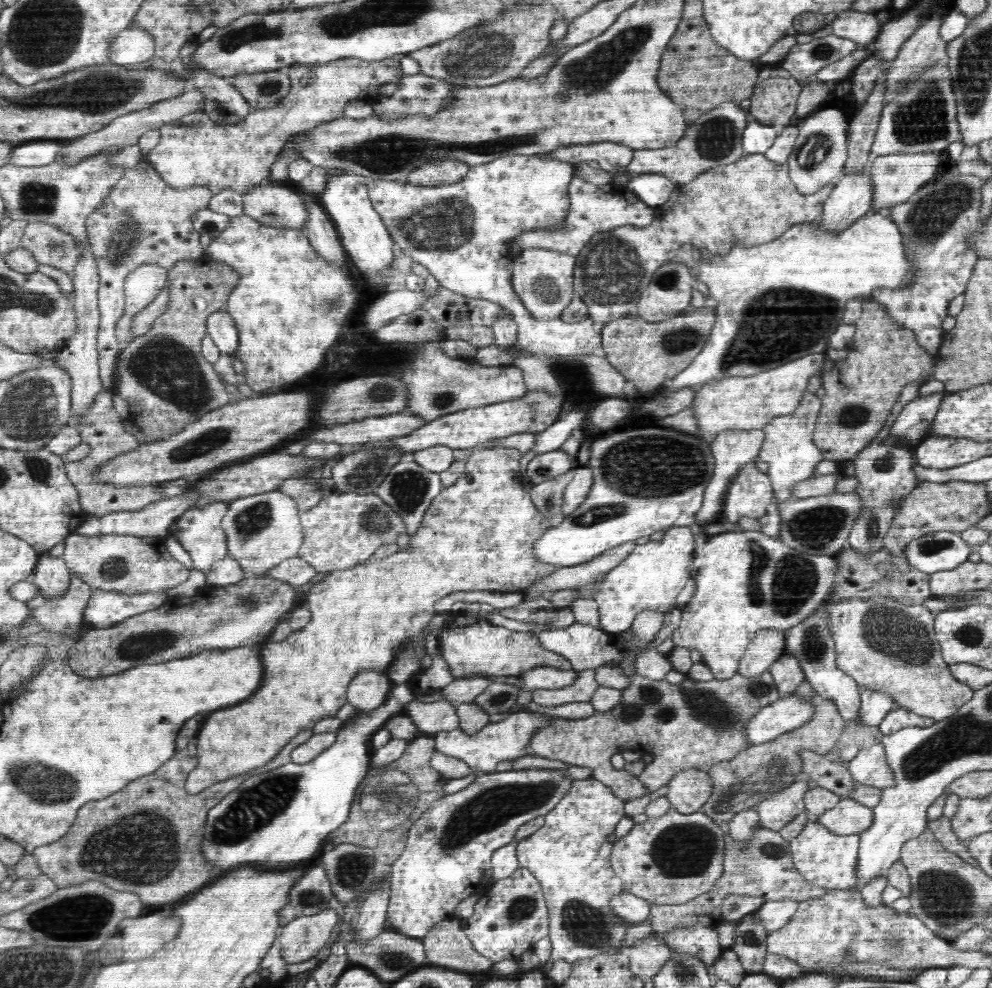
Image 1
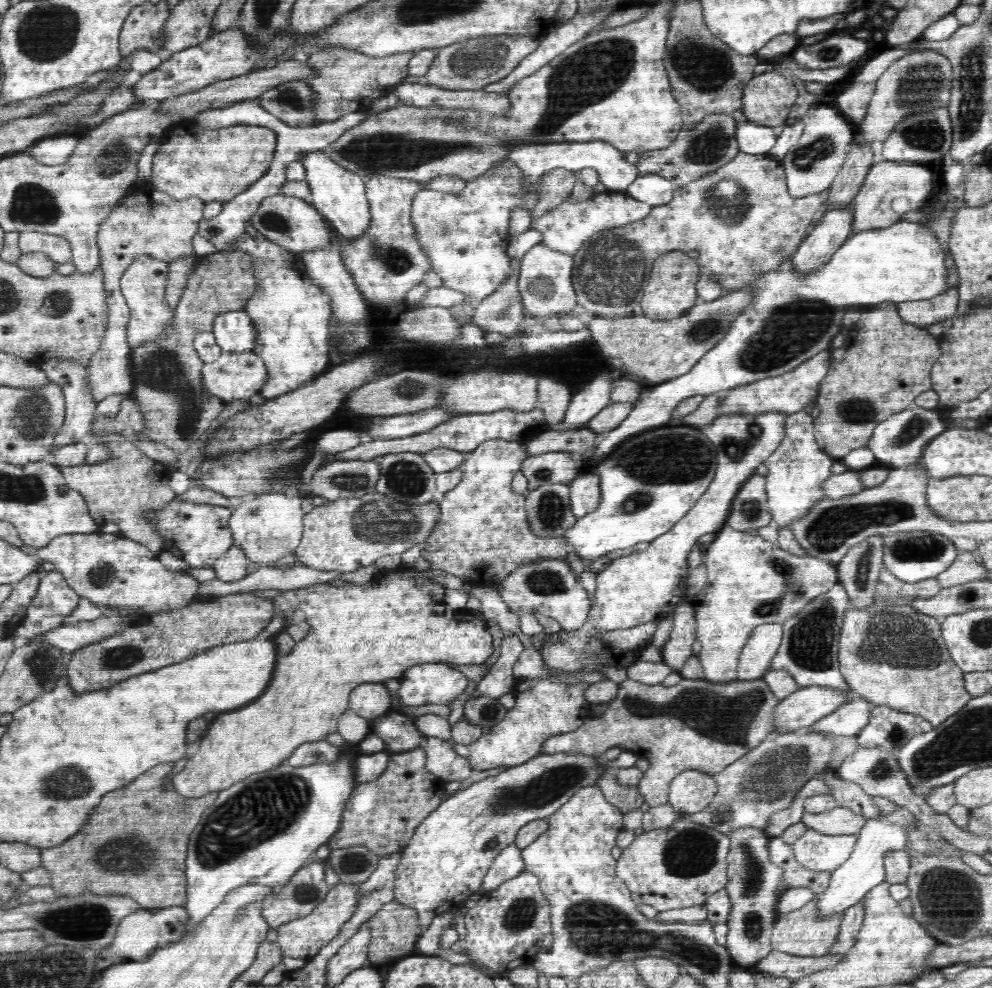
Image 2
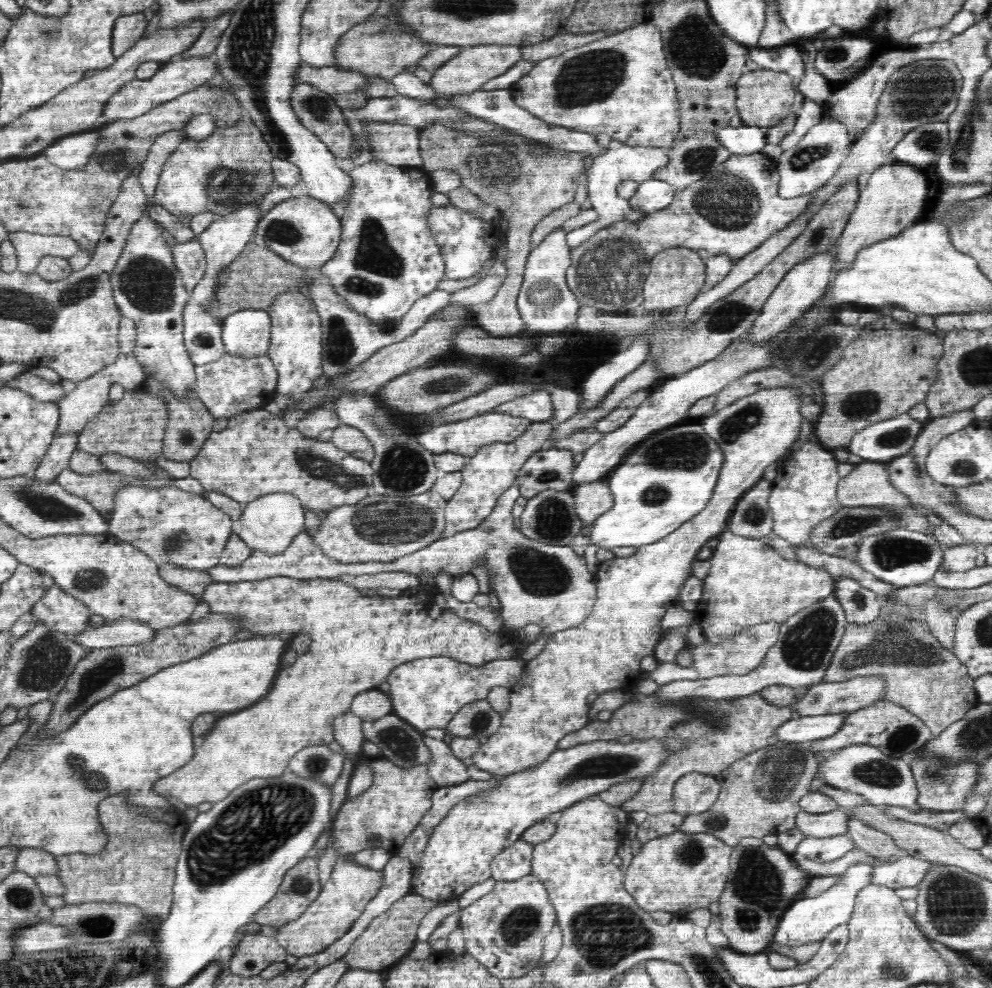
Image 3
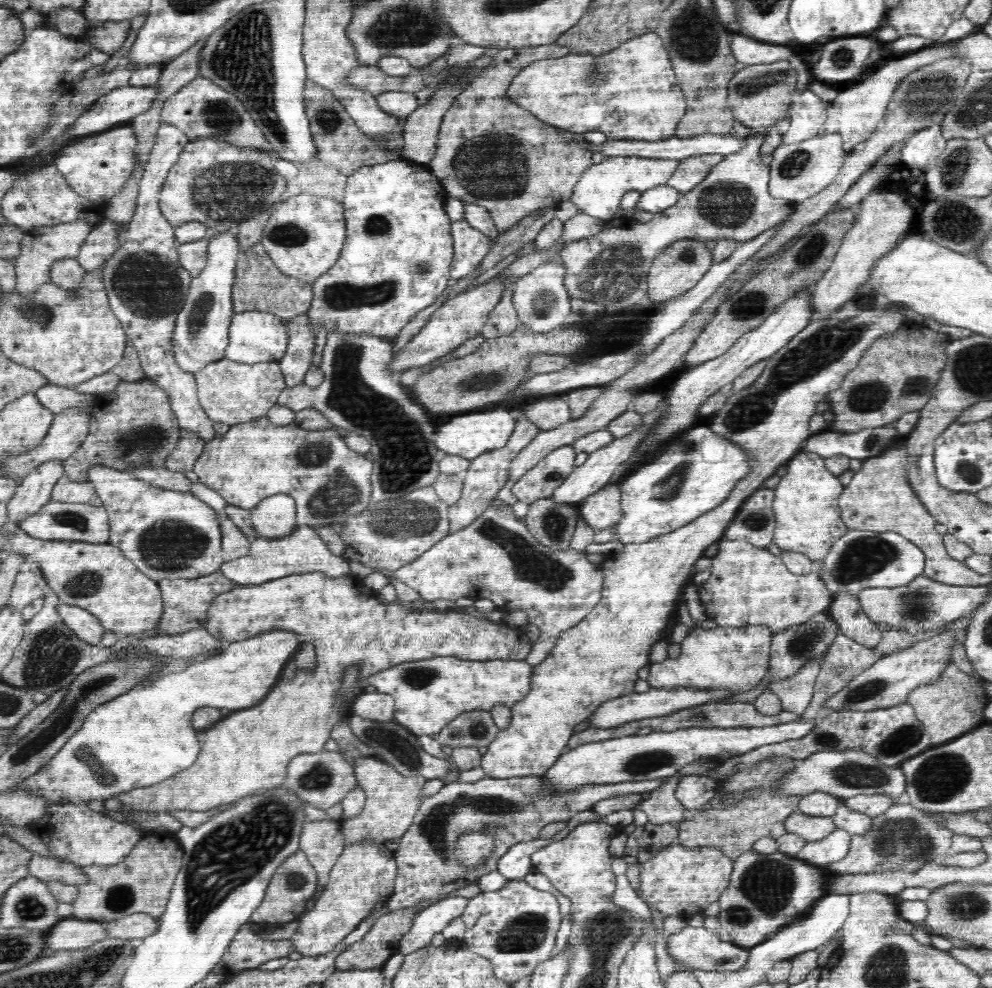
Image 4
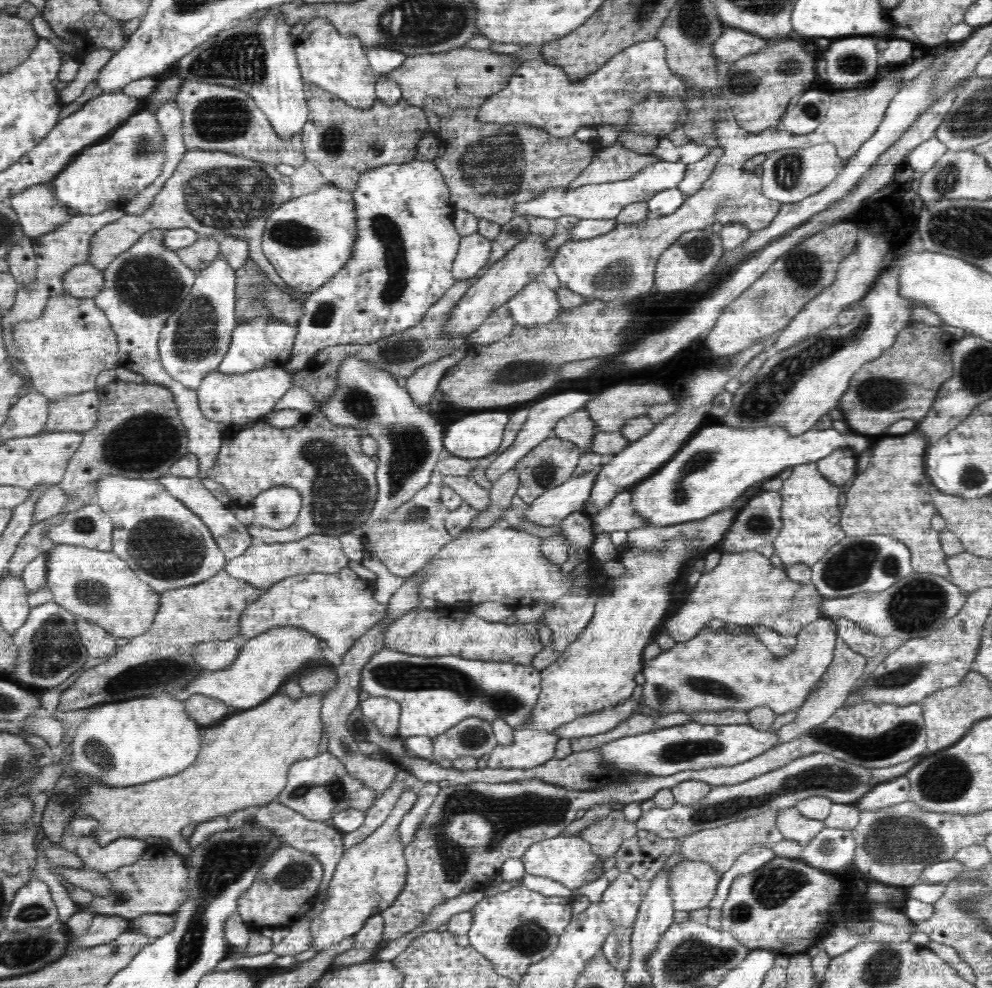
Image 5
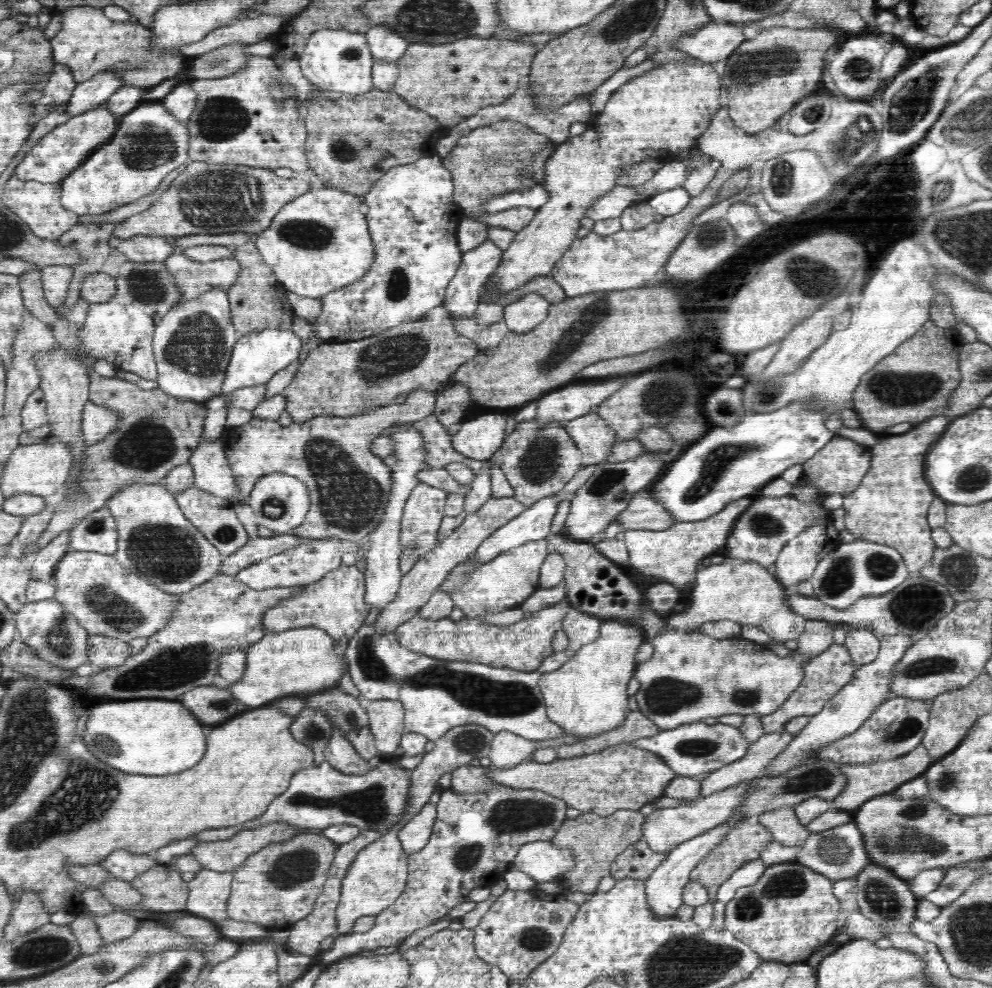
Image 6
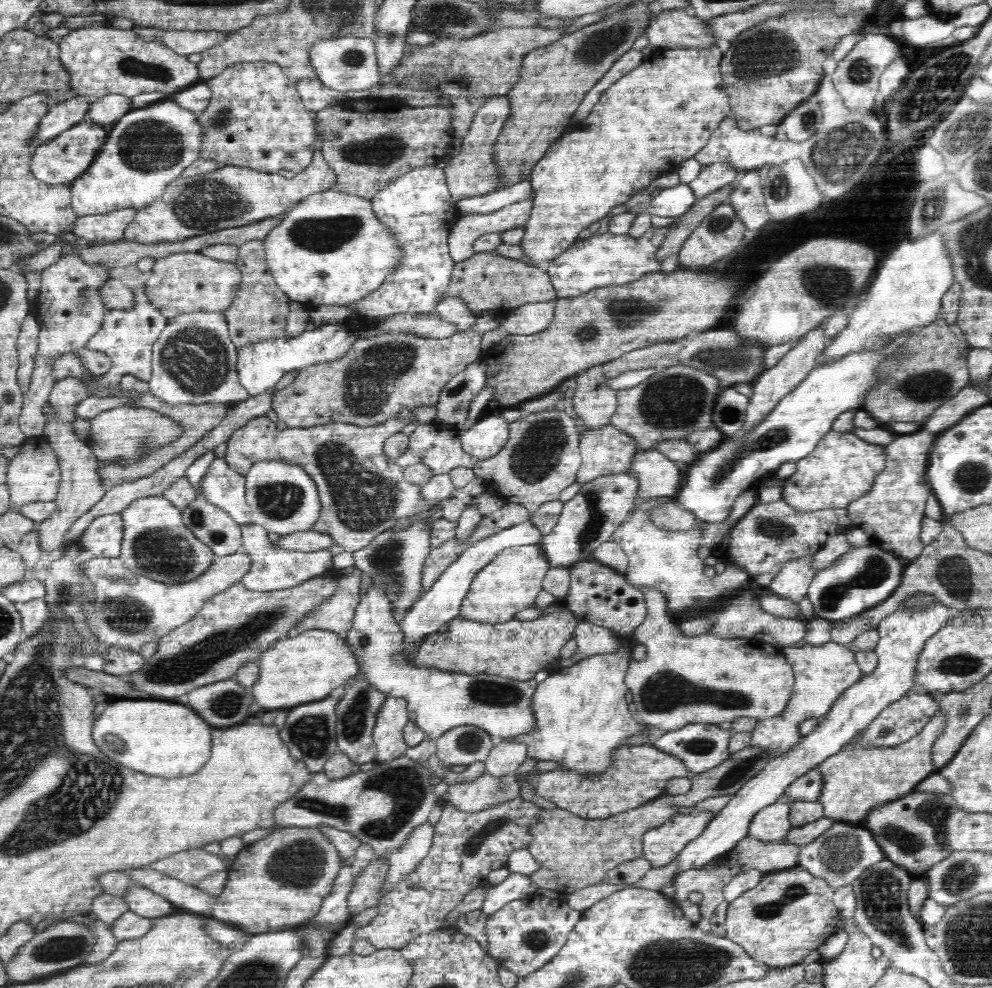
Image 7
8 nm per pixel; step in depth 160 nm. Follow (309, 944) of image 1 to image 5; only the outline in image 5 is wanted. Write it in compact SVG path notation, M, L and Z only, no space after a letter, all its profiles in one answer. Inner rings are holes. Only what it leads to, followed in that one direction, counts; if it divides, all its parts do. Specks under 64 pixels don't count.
M412 787L400 796L391 814L373 834L360 844L343 852L338 861L333 879L327 889L324 911L312 919L312 947L322 951L332 948L338 942L353 937L374 915L380 916L396 901L396 897L406 886L408 865L404 857L399 826L402 818L416 805L420 787Z

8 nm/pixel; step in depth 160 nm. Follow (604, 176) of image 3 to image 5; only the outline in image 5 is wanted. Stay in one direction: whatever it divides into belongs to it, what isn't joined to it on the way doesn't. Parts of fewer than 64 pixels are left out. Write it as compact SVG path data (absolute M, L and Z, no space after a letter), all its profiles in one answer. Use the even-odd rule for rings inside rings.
M660 161L642 168L636 176L616 182L604 184L584 184L578 188L558 187L545 190L544 193L528 202L518 203L513 206L515 216L526 214L550 219L560 216L577 216L579 219L616 219L620 211L628 204L634 202L648 202L654 194L678 186L684 178L687 165L682 163Z

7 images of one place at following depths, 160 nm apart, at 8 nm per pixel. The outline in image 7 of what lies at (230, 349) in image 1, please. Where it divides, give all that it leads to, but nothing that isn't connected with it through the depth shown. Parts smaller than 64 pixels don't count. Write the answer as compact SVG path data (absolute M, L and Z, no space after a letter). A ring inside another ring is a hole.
M339 323L316 327L294 338L270 338L258 344L243 346L238 351L237 358L240 383L248 391L250 397L262 394L264 390L278 384L278 380L288 372L304 371L310 366L333 362L347 356L357 338L345 324Z

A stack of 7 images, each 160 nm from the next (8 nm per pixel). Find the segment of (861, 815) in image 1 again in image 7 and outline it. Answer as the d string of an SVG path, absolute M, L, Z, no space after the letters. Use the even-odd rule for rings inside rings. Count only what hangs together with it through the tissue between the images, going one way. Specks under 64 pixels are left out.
M783 800L766 806L752 819L747 837L766 843L782 843L793 828L789 821L790 810L791 802Z

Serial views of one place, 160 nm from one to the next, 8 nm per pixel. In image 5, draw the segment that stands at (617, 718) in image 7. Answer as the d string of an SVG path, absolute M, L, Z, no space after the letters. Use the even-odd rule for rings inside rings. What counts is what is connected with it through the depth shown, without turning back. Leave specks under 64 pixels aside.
M683 536L670 538L670 542L664 546L662 552L647 552L627 544L620 552L619 560L626 567L625 575L621 577L604 578L604 594L600 594L595 604L594 616L588 622L588 626L582 630L582 634L568 644L554 664L541 671L541 690L536 706L530 714L529 724L514 730L514 738L508 746L497 744L489 754L488 768L506 768L507 770L528 770L544 764L554 758L554 747L560 739L553 734L555 728L567 725L588 714L594 714L598 710L608 710L612 706L624 704L631 698L632 691L637 685L634 676L641 672L643 667L643 652L645 646L652 643L656 634L656 628L663 624L664 614L668 612L672 602L672 584L682 572L684 564L692 558L699 557L703 547L703 540L685 540Z

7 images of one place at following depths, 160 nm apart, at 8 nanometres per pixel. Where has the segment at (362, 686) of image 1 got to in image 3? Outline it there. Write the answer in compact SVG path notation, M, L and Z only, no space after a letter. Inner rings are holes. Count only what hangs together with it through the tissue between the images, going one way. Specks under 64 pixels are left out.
M378 688L358 693L349 708L363 721L374 721L393 712L392 699Z

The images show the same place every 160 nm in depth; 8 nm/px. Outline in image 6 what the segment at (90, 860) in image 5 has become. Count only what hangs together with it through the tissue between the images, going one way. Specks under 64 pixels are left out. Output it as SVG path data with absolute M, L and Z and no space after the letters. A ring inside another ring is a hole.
M126 849L114 850L106 856L106 860L98 862L104 869L108 869L116 879L129 883L140 876L142 872L154 868L157 862L153 854L130 854Z

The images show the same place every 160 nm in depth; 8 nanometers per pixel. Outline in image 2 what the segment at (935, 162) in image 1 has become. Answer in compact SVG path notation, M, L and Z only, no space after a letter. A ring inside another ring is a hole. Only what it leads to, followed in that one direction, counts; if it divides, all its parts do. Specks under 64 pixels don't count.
M883 161L870 167L862 188L856 194L852 202L853 221L851 222L851 234L864 232L864 230L878 230L888 228L902 217L892 211L892 201L896 198L907 198L911 210L921 208L932 195L932 173L928 164Z

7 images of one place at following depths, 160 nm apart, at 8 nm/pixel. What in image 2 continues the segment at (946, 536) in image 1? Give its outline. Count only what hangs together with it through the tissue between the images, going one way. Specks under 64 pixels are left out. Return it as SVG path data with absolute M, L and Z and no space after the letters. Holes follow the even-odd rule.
M901 532L883 538L882 563L888 573L905 584L920 582L944 573L960 551L952 539L935 532Z

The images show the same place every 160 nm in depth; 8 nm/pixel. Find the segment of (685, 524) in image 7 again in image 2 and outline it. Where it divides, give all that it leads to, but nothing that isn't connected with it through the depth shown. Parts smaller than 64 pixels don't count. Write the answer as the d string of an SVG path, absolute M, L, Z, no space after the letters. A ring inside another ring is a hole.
M582 470L569 485L571 511L582 518L600 504L600 479L593 470Z

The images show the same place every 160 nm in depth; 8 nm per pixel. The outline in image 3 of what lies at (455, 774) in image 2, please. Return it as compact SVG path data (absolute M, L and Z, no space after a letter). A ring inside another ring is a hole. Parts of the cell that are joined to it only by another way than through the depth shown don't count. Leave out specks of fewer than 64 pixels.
M424 735L423 741L432 753L432 760L428 762L427 768L438 787L456 785L470 779L469 765L454 756L452 749L443 740Z

